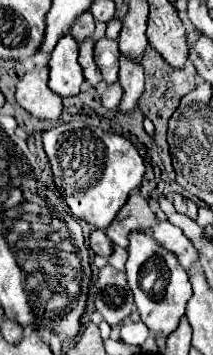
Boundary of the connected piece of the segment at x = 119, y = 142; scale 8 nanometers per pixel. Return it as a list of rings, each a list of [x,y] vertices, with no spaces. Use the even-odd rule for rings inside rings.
[[[83,122],[59,124],[51,130],[45,130],[43,148],[53,168],[55,186],[65,196],[71,216],[101,230],[113,222],[129,192],[141,186],[145,176],[143,158],[127,138],[87,126]]]

